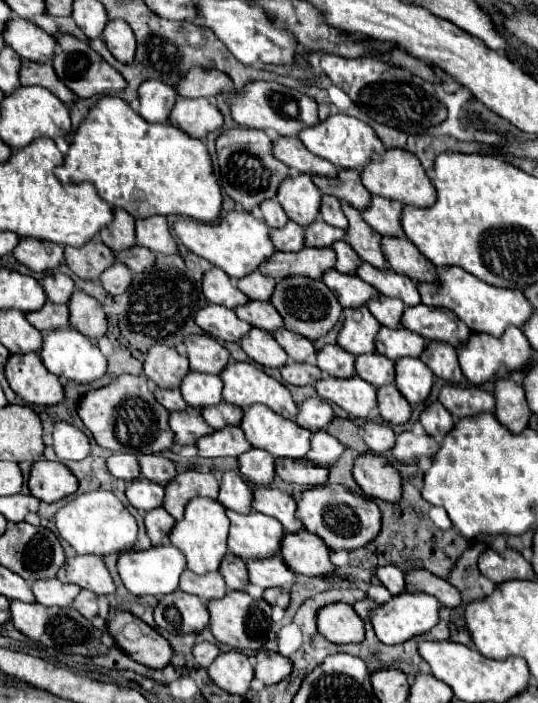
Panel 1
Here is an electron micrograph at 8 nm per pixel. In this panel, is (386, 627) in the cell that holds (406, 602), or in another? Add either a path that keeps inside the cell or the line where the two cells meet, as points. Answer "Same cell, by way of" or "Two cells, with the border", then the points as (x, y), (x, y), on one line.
Same cell, by way of (397, 617)

